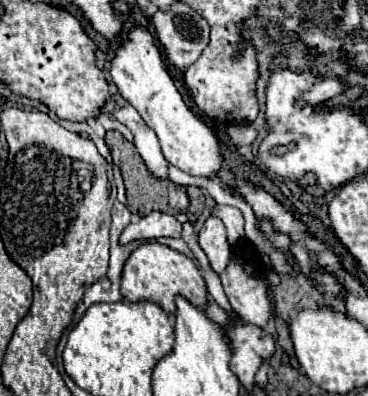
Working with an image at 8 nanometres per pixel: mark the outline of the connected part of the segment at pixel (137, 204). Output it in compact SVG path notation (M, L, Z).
M106 132L106 144L108 148L120 148L120 170L122 170L122 176L124 176L124 184L126 184L126 196L128 196L128 210L132 214L138 214L138 216L146 216L148 212L168 212L172 216L180 214L180 212L186 212L188 206L190 206L190 200L188 200L188 194L186 194L186 188L184 186L178 186L170 180L158 180L154 178L146 164L142 162L140 154L136 152L136 146L132 142L128 142L120 132Z

